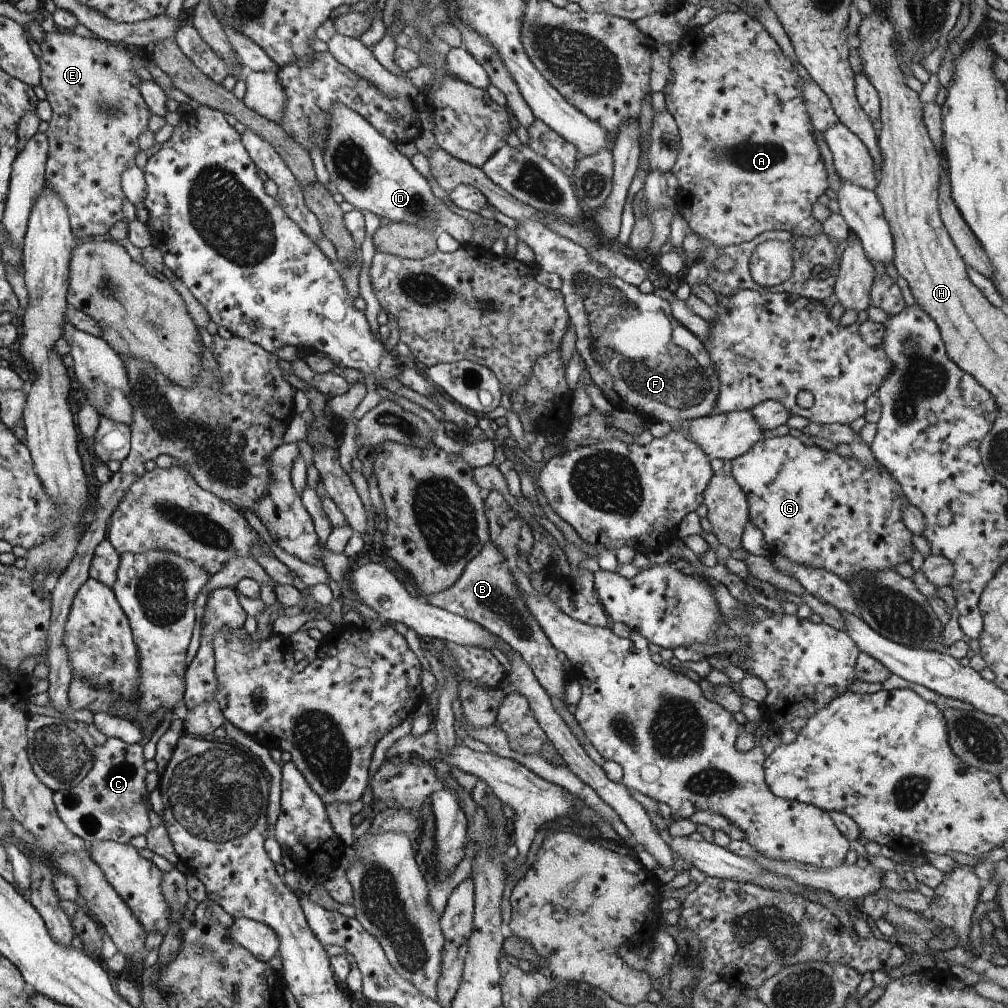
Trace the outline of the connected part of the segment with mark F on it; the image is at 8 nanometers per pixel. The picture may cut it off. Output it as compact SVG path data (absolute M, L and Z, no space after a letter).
M518 221L518 239L523 240L535 254L536 262L546 272L561 276L561 293L565 307L577 334L576 348L594 384L619 411L633 411L647 423L666 420L670 425L705 417L713 412L719 391L719 380L706 350L692 331L674 318L671 304L652 293L642 293L636 285L614 276L607 268L588 256L579 244L552 232L540 221Z

